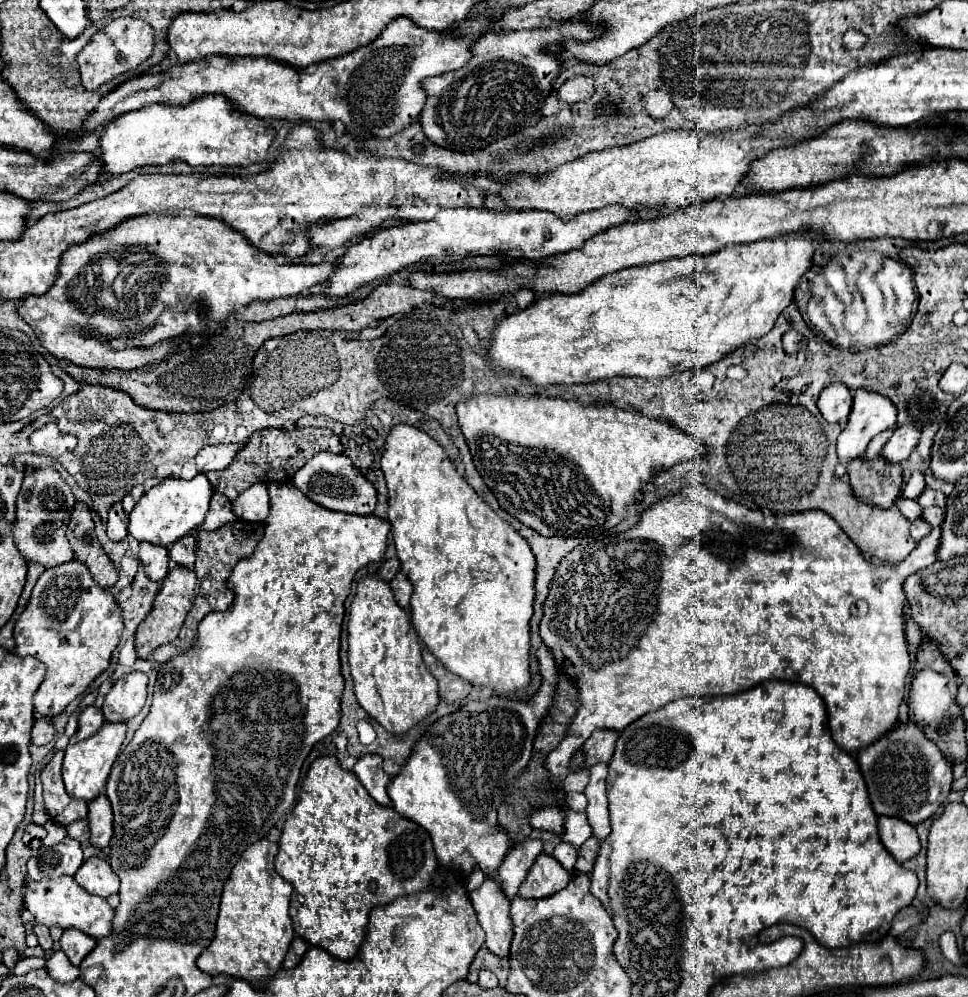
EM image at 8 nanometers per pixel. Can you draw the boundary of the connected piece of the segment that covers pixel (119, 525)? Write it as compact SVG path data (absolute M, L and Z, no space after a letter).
M116 502L108 512L106 534L112 542L122 542L128 536L128 514L122 510L120 502Z

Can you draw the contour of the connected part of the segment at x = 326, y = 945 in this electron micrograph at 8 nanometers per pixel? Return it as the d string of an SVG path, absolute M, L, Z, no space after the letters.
M322 756L312 762L302 782L298 802L280 836L280 850L274 866L276 872L294 886L294 892L300 894L290 900L290 916L296 934L340 960L350 960L364 942L372 906L386 906L398 896L428 890L436 872L436 856L430 834L422 826L402 818L392 806L374 802L358 778L344 770L334 756Z

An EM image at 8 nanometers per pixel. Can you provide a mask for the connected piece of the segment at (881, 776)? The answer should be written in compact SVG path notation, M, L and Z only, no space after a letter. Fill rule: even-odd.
M902 724L890 738L858 754L858 766L866 780L872 808L878 816L894 816L912 826L928 820L944 804L952 790L952 764L942 756L916 724Z

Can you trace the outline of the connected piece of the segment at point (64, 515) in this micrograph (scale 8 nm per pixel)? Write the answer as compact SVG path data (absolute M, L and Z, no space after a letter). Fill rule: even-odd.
M38 468L26 474L22 482L22 490L18 494L16 522L12 532L14 532L14 544L18 552L28 562L42 564L44 568L54 568L74 558L72 546L66 538L66 526L74 504L76 500L70 492L70 486L62 480L62 476L54 468Z

